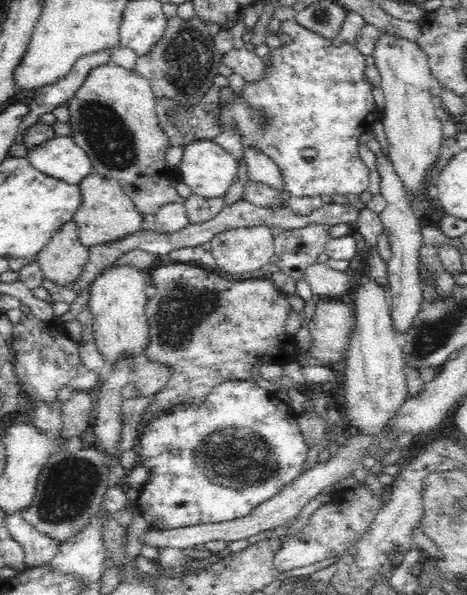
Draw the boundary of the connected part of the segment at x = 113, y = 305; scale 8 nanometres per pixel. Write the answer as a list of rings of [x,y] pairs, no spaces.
[[[111,264],[90,283],[88,308],[93,314],[95,342],[105,363],[112,365],[121,358],[132,359],[145,353],[149,324],[146,316],[145,287],[149,284],[147,271],[129,264]]]

